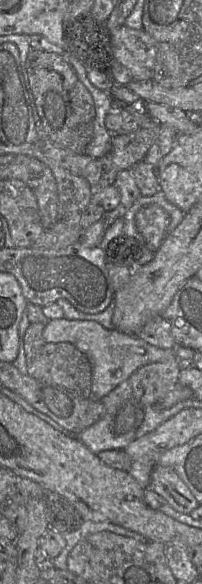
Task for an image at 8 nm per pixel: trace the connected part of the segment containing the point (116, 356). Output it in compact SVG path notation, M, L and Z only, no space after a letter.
M66 318L49 320L42 336L46 342L69 342L79 349L92 365L92 399L100 400L140 367L167 360L178 360L174 349L162 349L150 345L136 335L128 335L117 330L108 330L94 321L69 320Z

